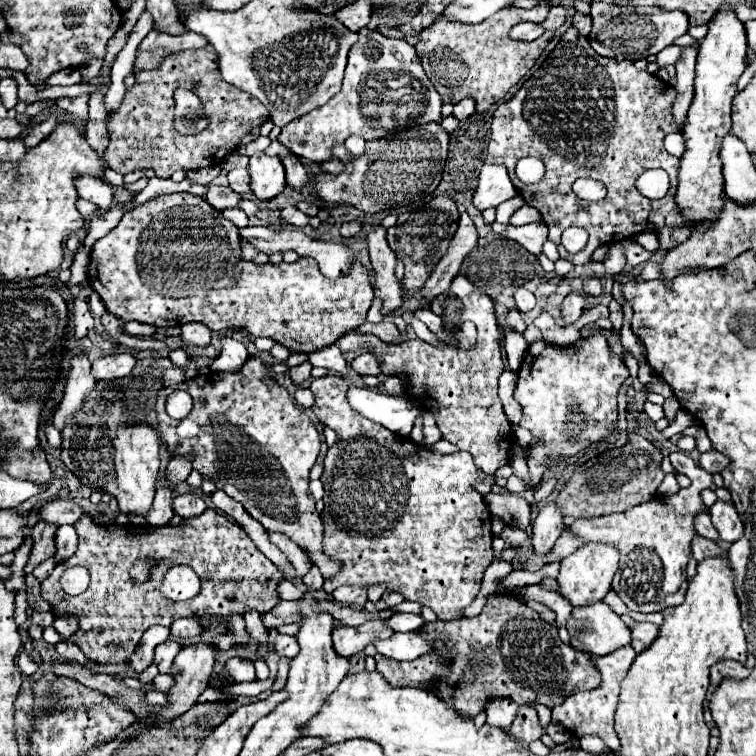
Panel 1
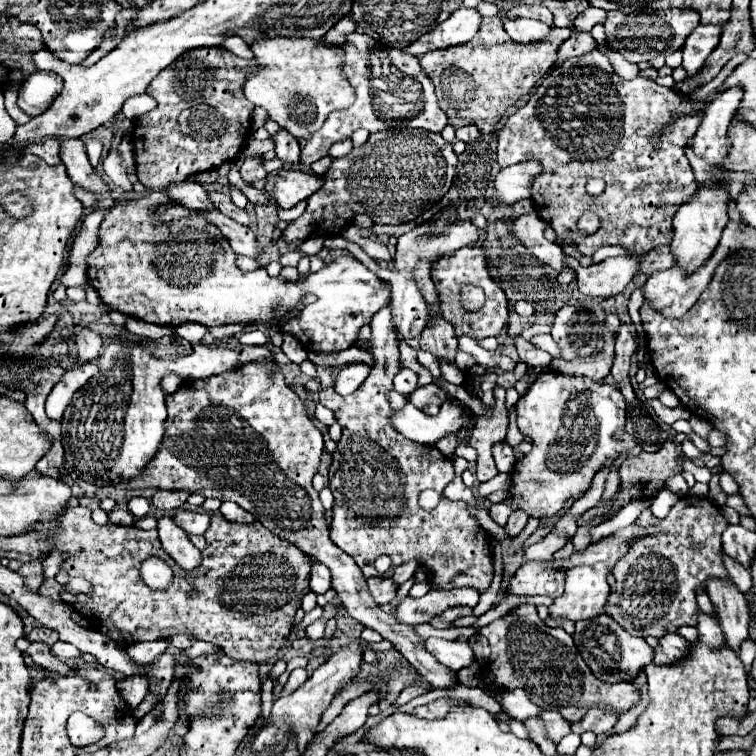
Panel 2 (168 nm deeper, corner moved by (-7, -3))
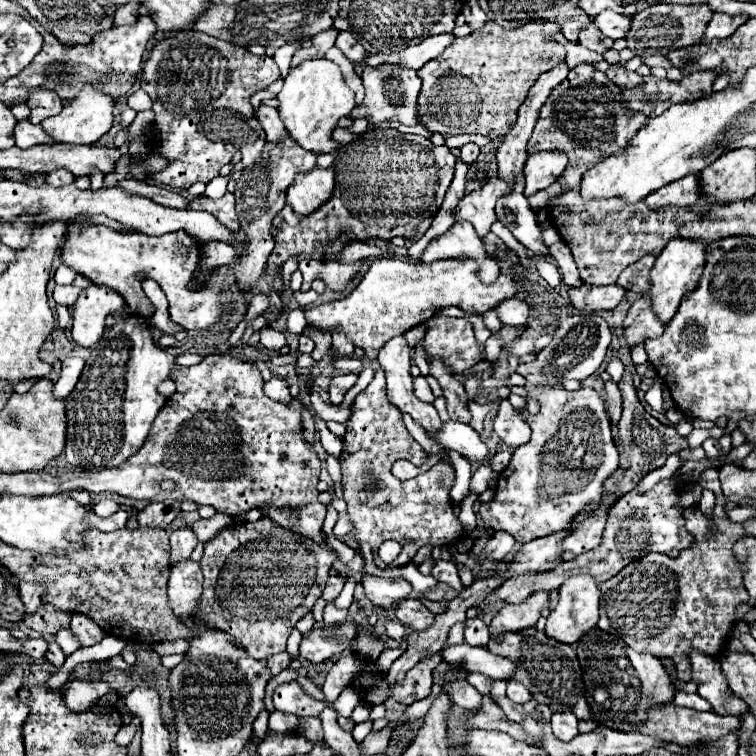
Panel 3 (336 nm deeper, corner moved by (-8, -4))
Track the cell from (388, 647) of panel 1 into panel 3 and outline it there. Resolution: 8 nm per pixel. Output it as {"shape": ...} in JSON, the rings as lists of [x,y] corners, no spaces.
{"shape":[[[468,643],[444,649],[442,659],[450,665],[464,665],[468,673],[478,671],[496,681],[510,681],[516,675],[516,665],[512,659],[490,653],[486,647],[472,647]]]}

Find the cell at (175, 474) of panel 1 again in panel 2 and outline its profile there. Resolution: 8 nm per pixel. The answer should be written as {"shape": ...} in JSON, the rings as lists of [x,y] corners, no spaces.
{"shape":[[[157,490],[153,496],[153,504],[155,508],[161,510],[173,510],[179,508],[185,500],[187,500],[189,492],[181,492],[181,490]]]}

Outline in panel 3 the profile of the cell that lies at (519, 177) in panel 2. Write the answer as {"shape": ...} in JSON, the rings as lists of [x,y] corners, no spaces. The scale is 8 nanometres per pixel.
{"shape":[[[540,151],[530,155],[524,165],[524,177],[526,177],[524,195],[530,197],[540,189],[552,185],[566,169],[566,163],[568,157],[562,151]]]}

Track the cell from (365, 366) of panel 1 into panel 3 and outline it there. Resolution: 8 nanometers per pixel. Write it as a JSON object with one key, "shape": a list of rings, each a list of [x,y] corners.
{"shape":[[[338,375],[338,377],[334,377],[332,383],[330,383],[330,389],[328,389],[328,393],[330,393],[330,403],[332,403],[332,405],[340,405],[342,399],[344,399],[344,395],[346,395],[346,391],[348,391],[356,381],[358,381],[358,375]]]}

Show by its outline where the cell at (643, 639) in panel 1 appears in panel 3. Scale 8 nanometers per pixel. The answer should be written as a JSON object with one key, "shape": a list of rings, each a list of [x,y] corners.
{"shape":[[[692,651],[692,679],[698,681],[698,695],[712,705],[714,713],[740,717],[748,711],[747,703],[732,695],[718,659],[708,659],[706,655]]]}

